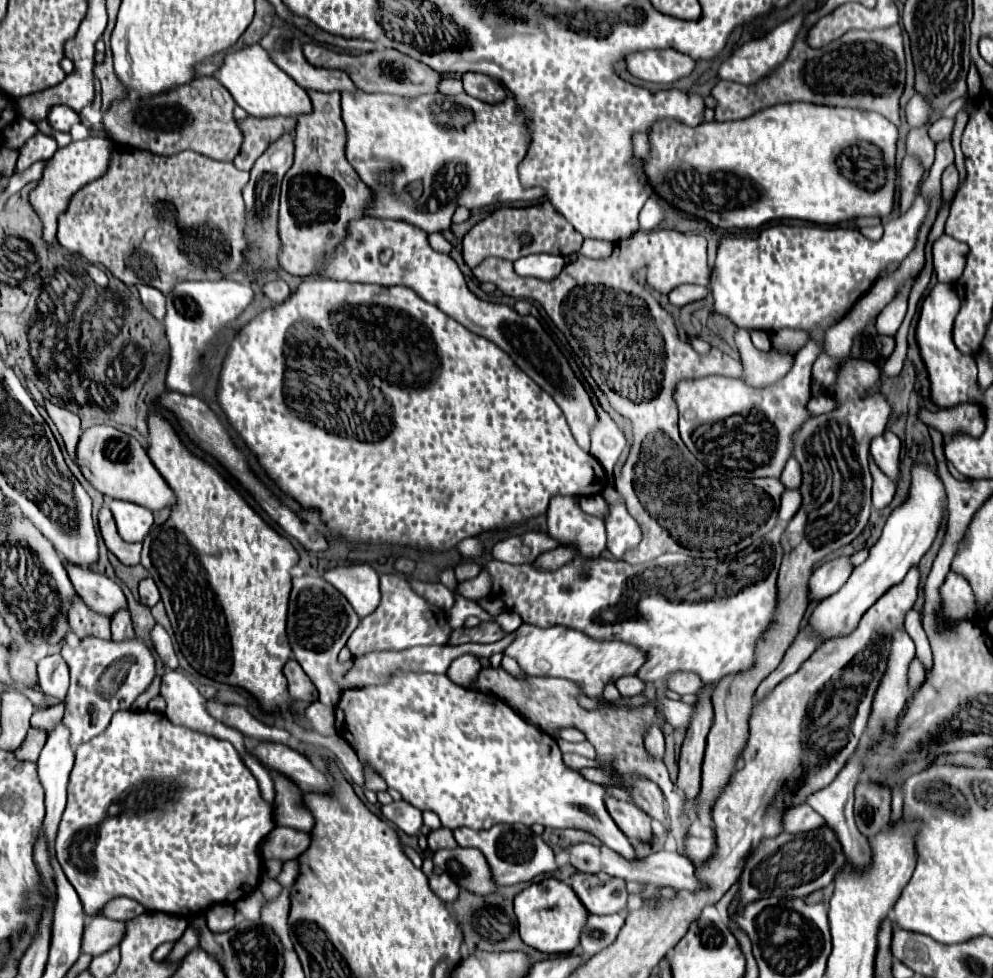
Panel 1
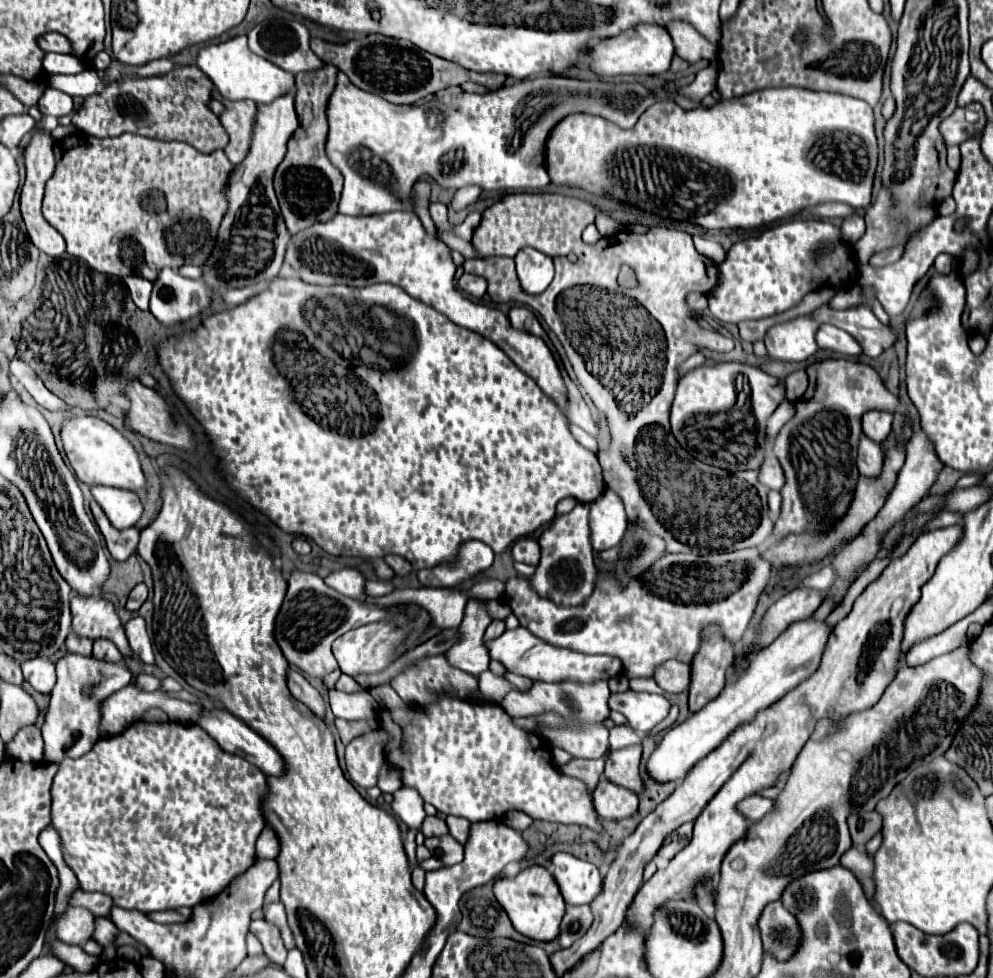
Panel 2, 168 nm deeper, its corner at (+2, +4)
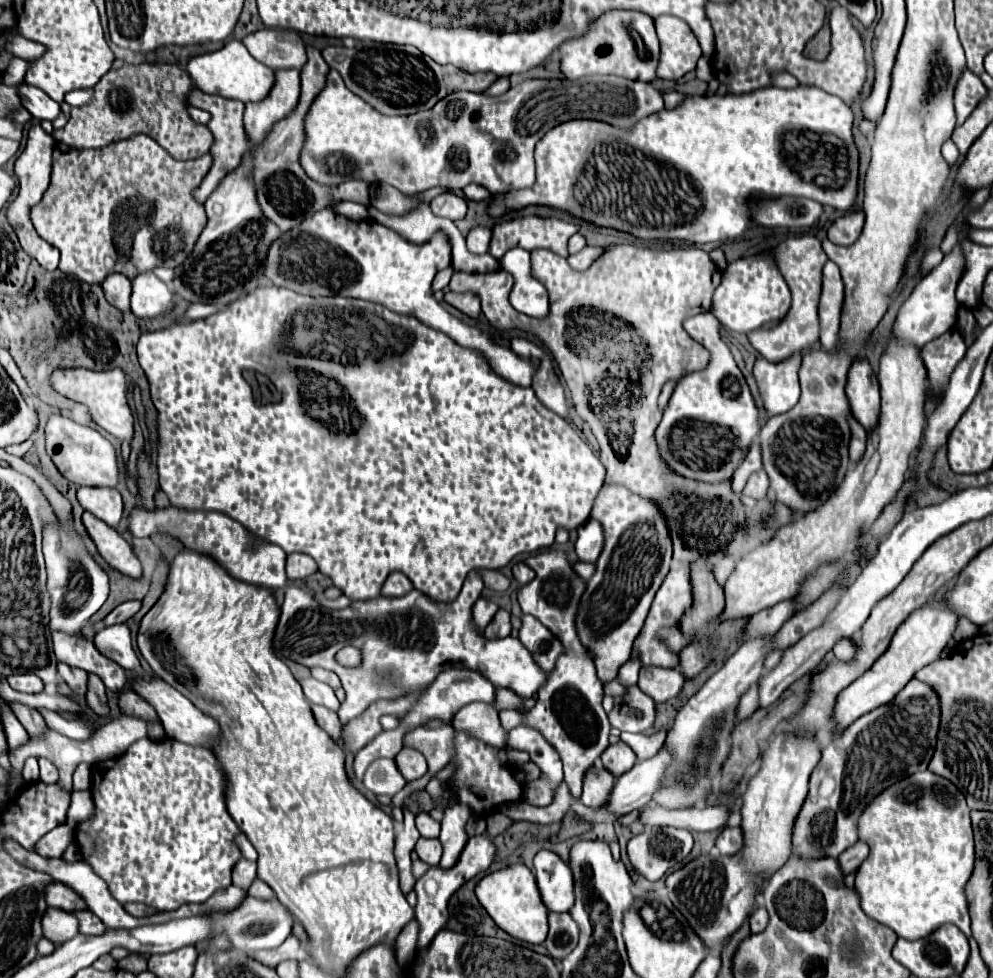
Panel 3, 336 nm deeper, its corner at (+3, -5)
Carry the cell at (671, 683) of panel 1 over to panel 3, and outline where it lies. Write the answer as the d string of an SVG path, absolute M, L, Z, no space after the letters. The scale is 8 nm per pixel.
M642 666L638 674L638 688L654 702L666 702L674 698L684 684L684 676L678 668Z

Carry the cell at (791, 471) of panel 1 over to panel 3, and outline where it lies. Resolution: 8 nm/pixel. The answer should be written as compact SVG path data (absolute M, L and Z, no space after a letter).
M758 470L758 472L750 474L750 478L748 478L748 482L746 482L746 486L744 486L742 494L744 494L744 496L750 496L750 498L756 498L756 500L760 500L760 498L764 498L764 496L766 496L766 488L768 488L766 472Z

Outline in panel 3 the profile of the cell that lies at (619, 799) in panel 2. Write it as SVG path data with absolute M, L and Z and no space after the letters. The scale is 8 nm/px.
M598 760L598 764L594 764L594 768L590 768L584 776L582 802L590 808L602 808L610 796L612 784L614 784L614 776Z

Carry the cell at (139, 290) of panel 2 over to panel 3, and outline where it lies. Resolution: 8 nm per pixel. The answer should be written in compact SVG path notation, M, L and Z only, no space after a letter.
M108 274L104 284L100 284L104 290L104 298L110 300L112 306L120 310L130 310L130 280L122 274Z

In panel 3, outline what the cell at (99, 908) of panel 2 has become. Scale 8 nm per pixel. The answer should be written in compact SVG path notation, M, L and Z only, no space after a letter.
M50 882L46 886L44 900L48 906L56 906L66 912L76 912L86 908L86 904L82 904L82 898L76 892L72 892L72 888L66 888L66 884L58 884L58 882Z

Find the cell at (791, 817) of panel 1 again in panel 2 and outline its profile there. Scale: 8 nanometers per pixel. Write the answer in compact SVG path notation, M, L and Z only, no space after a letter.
M755 795L755 797L747 799L747 803L743 803L743 811L745 811L747 819L751 819L751 823L755 823L755 821L761 821L767 813L775 811L775 801Z

